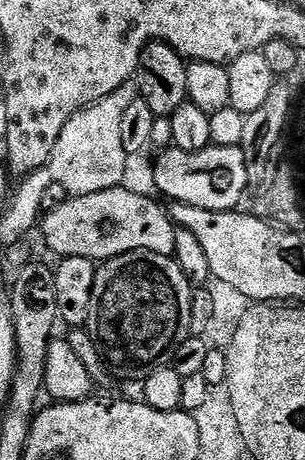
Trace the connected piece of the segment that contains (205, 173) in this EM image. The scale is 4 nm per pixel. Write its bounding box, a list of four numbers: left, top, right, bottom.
[154,143,251,211]

